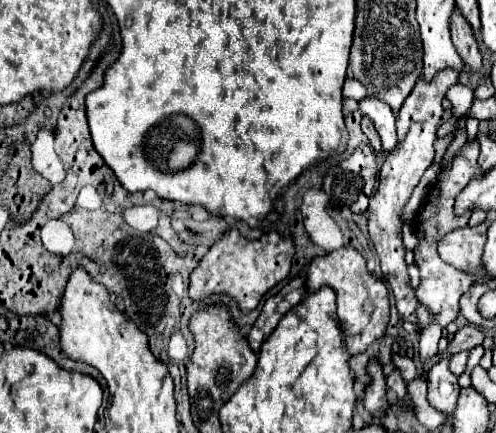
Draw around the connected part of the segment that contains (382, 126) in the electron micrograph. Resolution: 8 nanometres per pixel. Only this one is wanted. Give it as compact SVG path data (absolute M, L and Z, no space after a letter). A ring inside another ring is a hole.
M366 98L360 102L360 110L372 118L376 132L380 136L380 142L382 142L382 150L390 152L394 148L394 144L398 144L396 118L394 118L394 112L390 110L390 106L376 98Z

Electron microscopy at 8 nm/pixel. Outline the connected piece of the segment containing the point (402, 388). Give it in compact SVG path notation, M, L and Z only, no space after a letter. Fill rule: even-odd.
M392 370L392 372L386 376L386 384L388 384L388 388L392 390L392 394L396 394L398 398L406 396L406 382L402 380L402 376L400 376L398 370Z

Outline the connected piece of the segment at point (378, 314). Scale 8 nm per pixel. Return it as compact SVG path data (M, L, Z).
M350 246L338 248L336 252L328 252L324 256L316 256L308 268L308 292L316 292L320 286L330 286L336 292L338 318L346 336L346 346L350 354L366 352L376 340L386 334L388 318L390 318L390 302L388 290L382 280L374 278L366 270L364 256Z

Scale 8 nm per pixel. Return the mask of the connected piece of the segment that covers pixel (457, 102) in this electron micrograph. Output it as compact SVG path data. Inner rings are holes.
M454 84L446 96L450 96L450 102L452 102L452 108L454 108L454 114L456 118L460 118L462 114L466 114L470 108L472 108L472 102L474 102L474 94L472 94L472 88L464 86L464 84Z

